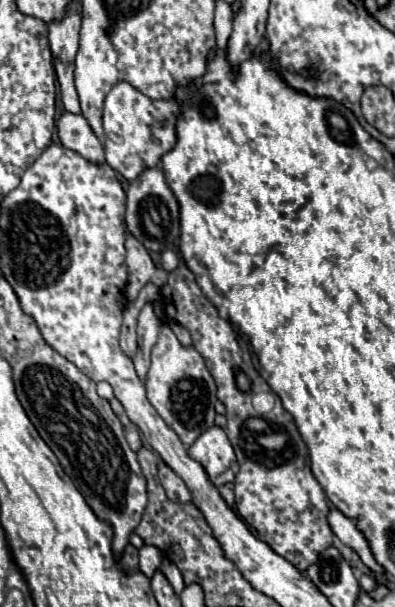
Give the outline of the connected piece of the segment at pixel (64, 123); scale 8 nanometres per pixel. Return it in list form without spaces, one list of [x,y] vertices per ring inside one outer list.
[[[64,112],[58,120],[58,138],[62,146],[76,150],[90,162],[104,162],[104,146],[102,142],[90,132],[82,114]]]

